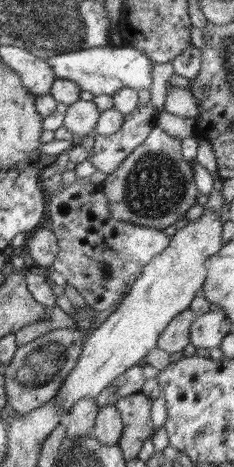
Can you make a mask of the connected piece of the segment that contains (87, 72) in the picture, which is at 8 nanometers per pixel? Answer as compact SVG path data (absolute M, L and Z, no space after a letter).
M127 46L108 48L90 48L90 50L78 50L60 55L52 55L48 60L52 72L56 78L66 78L74 82L82 91L92 92L94 96L108 94L120 88L132 88L132 90L152 90L152 70L154 63L144 53Z

